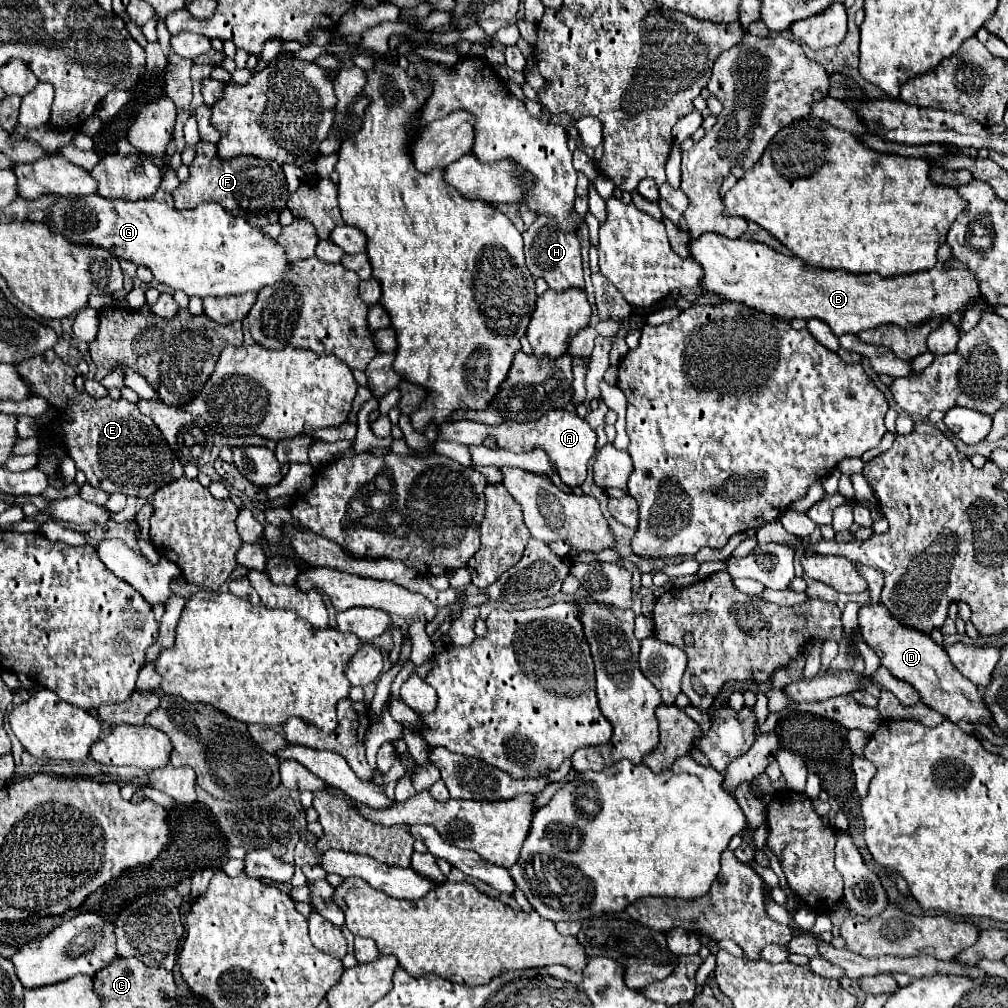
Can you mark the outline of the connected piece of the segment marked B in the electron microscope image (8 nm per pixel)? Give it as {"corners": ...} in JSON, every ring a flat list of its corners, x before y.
{"corners":[[715,233,691,239,689,253,703,269,703,291,715,293,727,301,745,303,747,307,755,307,785,321,795,317,821,319,835,335,861,333,885,323,901,327,919,325,941,315,951,315,979,295,973,273,953,259,949,261,949,269,937,263,929,271,899,277,881,277,877,273,855,275,809,267,803,259,781,255,765,243,741,237,729,239]]}

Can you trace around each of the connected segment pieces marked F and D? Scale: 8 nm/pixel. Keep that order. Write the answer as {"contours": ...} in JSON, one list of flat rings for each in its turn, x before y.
{"contours":[[[199,141,195,151,195,159,189,165,189,179,171,193,177,209,193,209,201,203,215,201,231,215,241,215,253,227,265,227,279,219,279,213,287,207,289,189,283,167,277,161,265,161,253,155,221,161,217,145,205,141]],[[865,603,859,611,859,627,863,629,865,641,877,651,881,665,891,671,897,679,903,679,911,683,925,705,931,709,947,715,953,723,957,721,973,721,973,723,987,723,989,711,977,691,977,687,959,675,959,671,953,667,949,655,945,649,935,643,929,635,923,631,913,631,911,627,905,627,903,623,897,623,889,611,881,605]]]}

